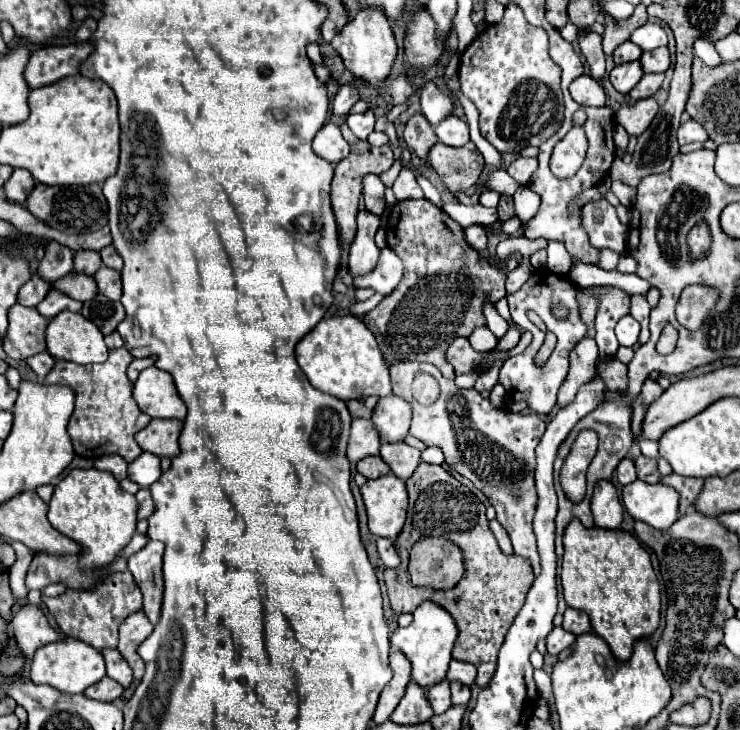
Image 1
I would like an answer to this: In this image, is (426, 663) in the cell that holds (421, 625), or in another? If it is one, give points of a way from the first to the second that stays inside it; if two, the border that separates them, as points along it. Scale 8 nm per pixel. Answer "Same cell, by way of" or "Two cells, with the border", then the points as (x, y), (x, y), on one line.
Same cell, by way of (430, 641)

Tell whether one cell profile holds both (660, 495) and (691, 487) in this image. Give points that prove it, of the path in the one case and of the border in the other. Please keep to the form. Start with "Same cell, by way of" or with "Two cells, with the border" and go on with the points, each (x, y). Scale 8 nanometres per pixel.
Two cells, with the border (660, 481), (662, 484), (665, 484), (666, 486), (671, 486), (672, 488), (674, 488), (674, 490), (676, 490), (676, 492), (678, 492), (679, 515)

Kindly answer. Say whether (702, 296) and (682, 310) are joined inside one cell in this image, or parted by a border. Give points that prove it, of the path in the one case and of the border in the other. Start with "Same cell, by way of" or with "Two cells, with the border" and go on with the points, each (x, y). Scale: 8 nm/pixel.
Same cell, by way of (691, 301)

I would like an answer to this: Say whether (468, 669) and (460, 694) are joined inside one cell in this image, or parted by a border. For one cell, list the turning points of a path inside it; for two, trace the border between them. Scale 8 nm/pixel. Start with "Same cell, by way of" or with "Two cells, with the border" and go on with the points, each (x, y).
Two cells, with the border (449, 682), (458, 681), (459, 683), (462, 683), (464, 686), (470, 687)

